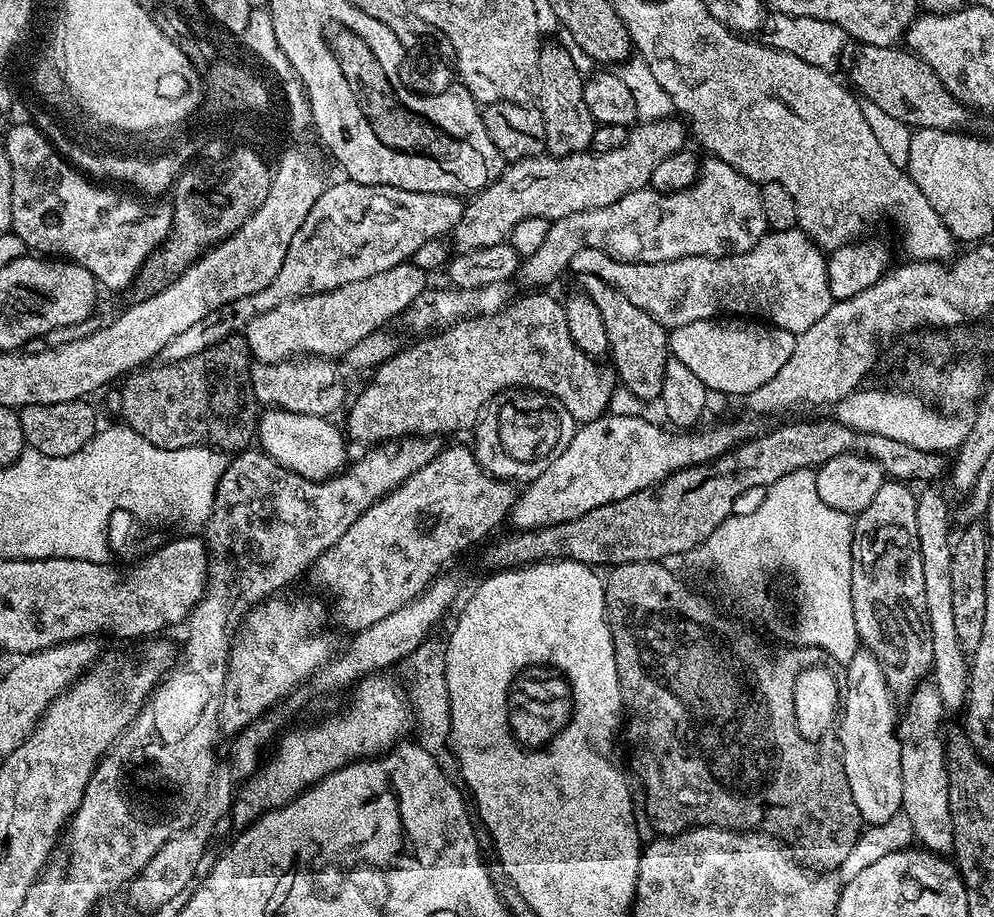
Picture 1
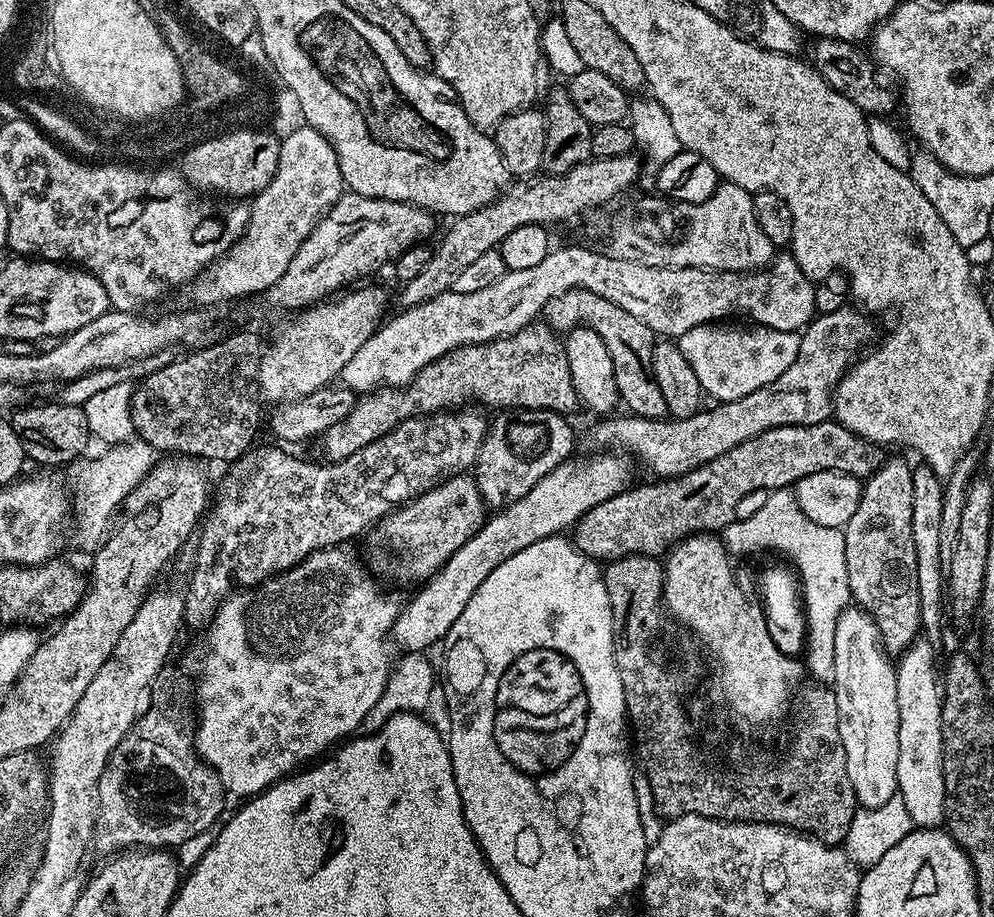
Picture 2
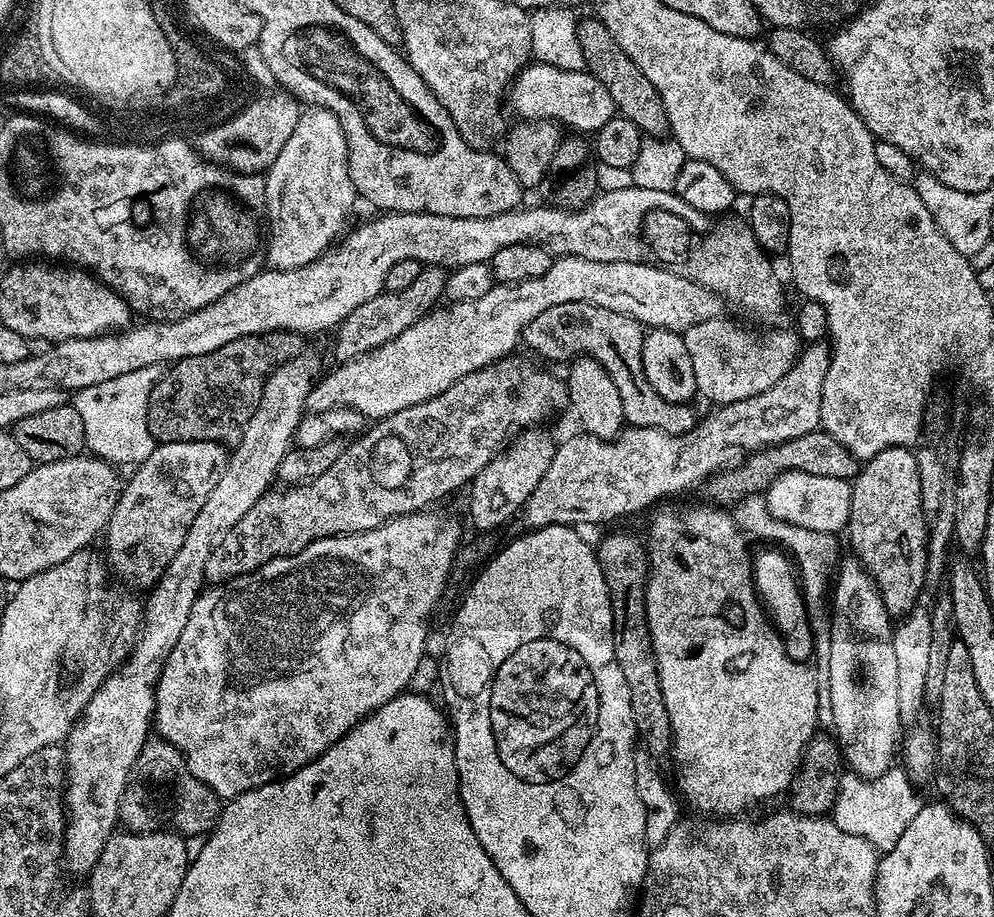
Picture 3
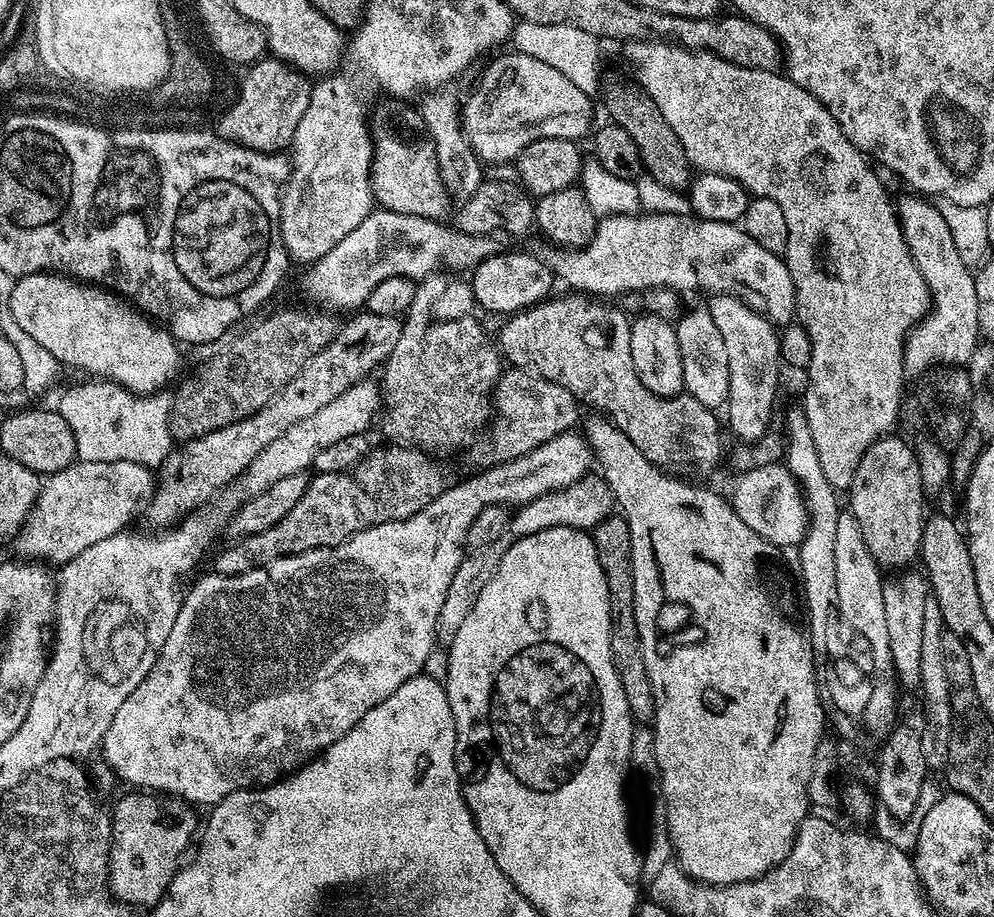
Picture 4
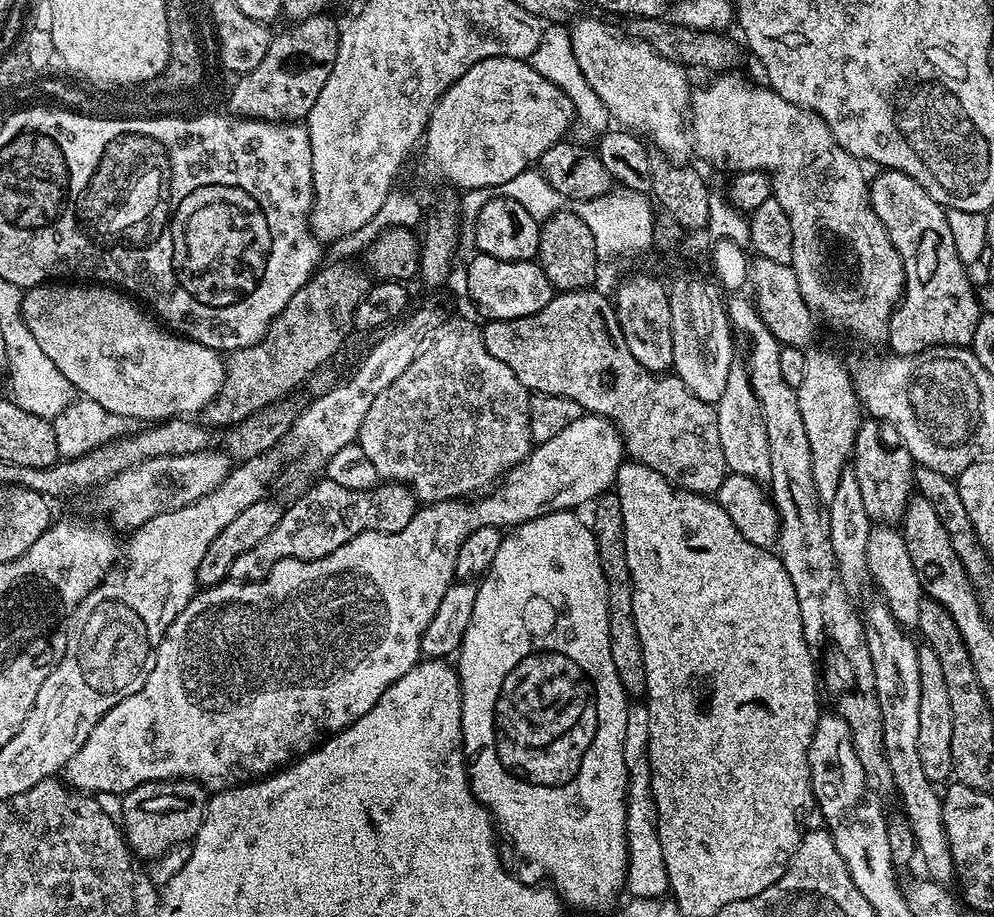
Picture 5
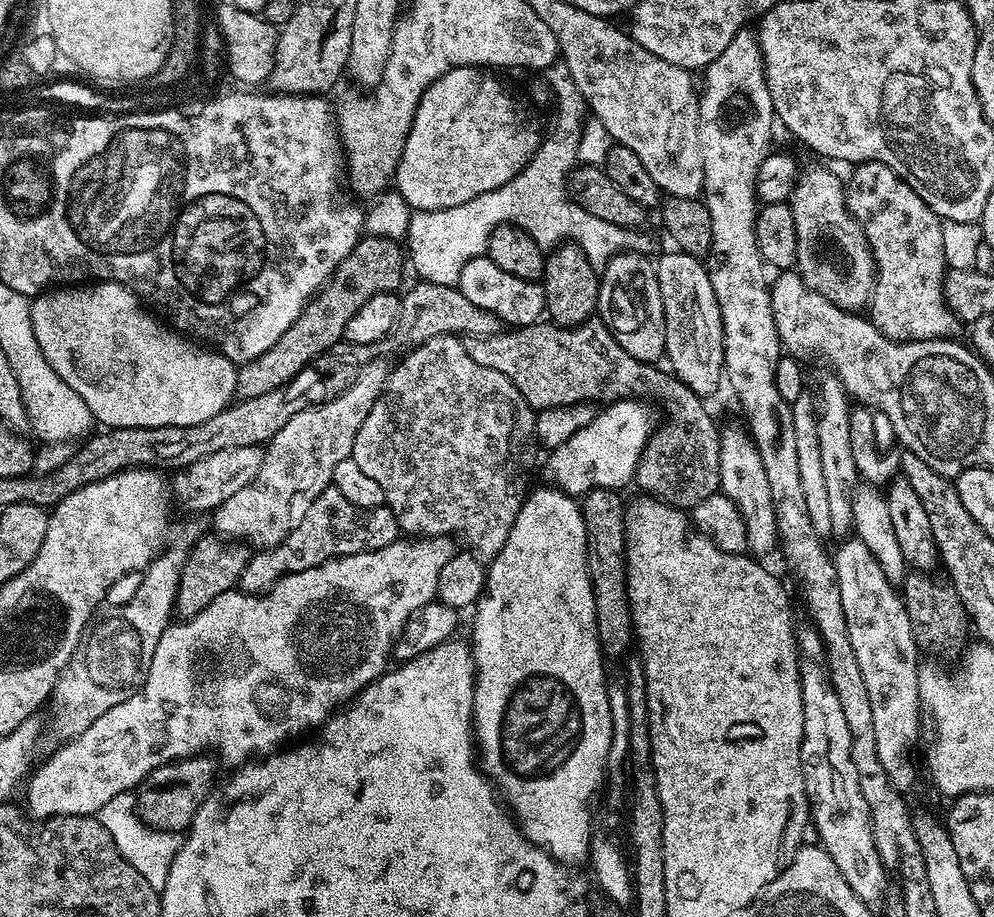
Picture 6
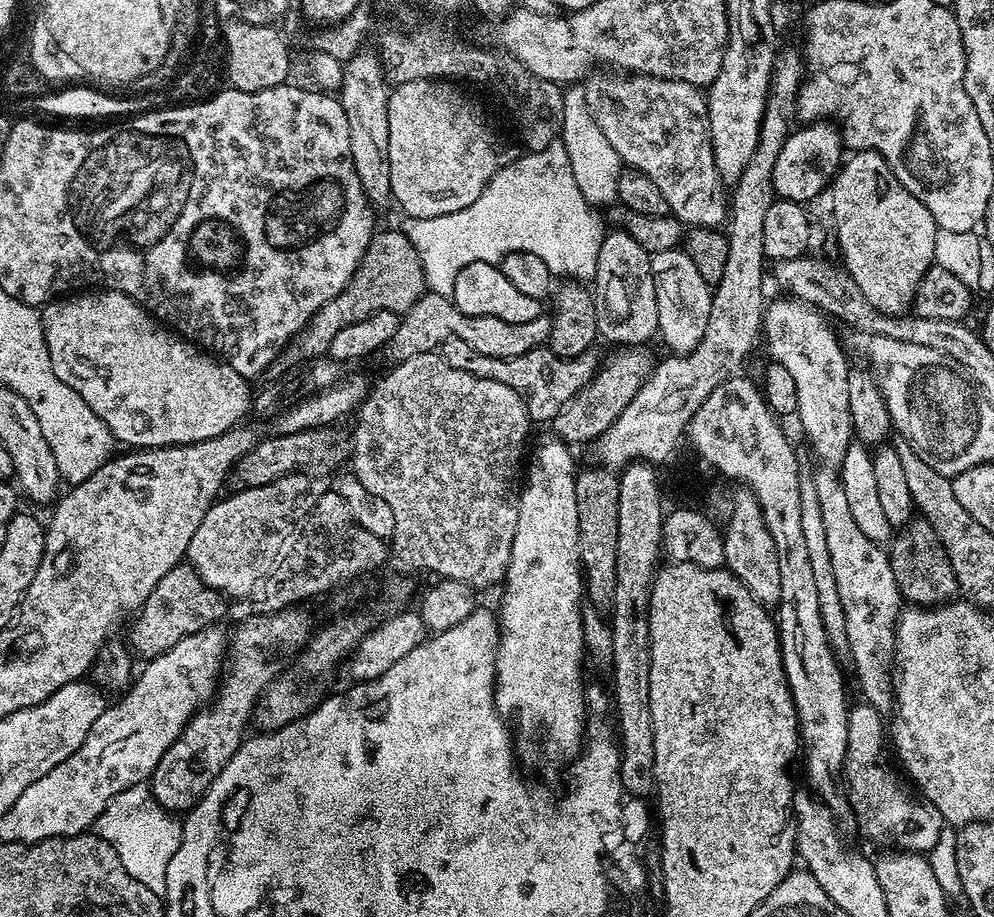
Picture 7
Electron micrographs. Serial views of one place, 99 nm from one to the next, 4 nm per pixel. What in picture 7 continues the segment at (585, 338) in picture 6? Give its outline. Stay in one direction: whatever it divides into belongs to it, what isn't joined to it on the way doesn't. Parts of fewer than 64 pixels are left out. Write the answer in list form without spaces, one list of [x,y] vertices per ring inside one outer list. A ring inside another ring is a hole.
[[[446,338],[438,349],[441,358],[447,364],[454,366],[454,370],[464,370],[466,374],[474,374],[478,378],[490,378],[494,382],[502,382],[510,386],[522,398],[528,411],[529,421],[544,420],[550,422],[560,413],[562,406],[570,402],[578,390],[582,390],[596,377],[601,367],[601,357],[595,356],[595,351],[589,350],[576,357],[560,357],[548,346],[532,348],[526,354],[516,358],[490,358],[486,354],[478,354],[470,342],[462,342],[462,338]]]

